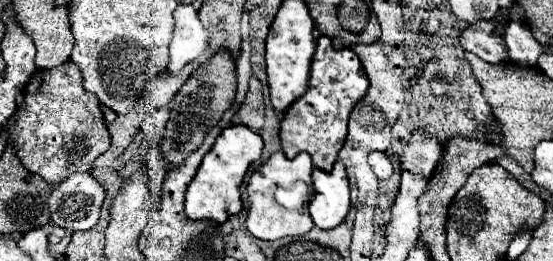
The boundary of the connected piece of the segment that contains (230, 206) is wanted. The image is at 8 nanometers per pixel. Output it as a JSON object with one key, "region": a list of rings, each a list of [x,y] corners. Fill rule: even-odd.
{"region":[[[230,125],[220,133],[214,147],[206,153],[202,159],[202,165],[198,173],[194,175],[192,183],[186,191],[186,215],[192,221],[210,219],[216,223],[224,223],[228,217],[242,211],[242,197],[240,197],[240,185],[244,181],[244,175],[250,167],[250,163],[258,161],[262,155],[262,137],[248,129],[246,125]]]}

